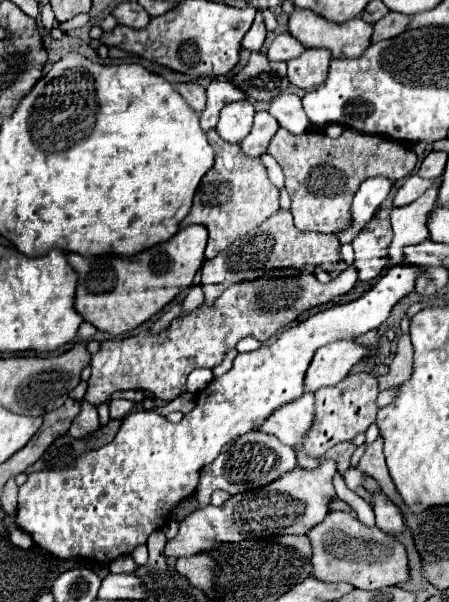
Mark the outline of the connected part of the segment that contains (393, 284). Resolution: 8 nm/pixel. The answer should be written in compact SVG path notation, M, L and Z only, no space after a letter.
M394 265L360 299L316 313L300 325L286 329L272 343L266 343L250 353L240 353L226 375L212 379L212 383L200 391L196 407L184 415L180 423L170 423L166 417L154 411L132 411L122 421L122 427L112 443L84 453L84 457L78 457L76 463L68 469L44 469L28 475L26 483L18 491L16 525L26 531L38 547L60 559L84 557L96 559L100 563L112 563L122 555L130 555L136 545L146 543L150 533L158 531L166 523L166 517L182 499L194 493L200 469L212 463L228 441L256 431L266 421L266 417L280 409L280 405L286 405L302 395L302 379L316 349L332 341L340 341L340 337L360 337L372 329L378 329L388 319L392 307L414 291L416 279L422 275L422 271L422 267Z

